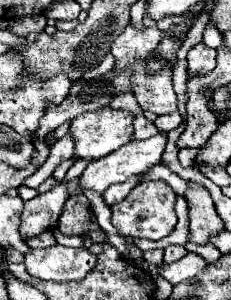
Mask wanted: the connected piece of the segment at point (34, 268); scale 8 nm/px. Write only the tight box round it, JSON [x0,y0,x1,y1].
[26,247,96,281]

